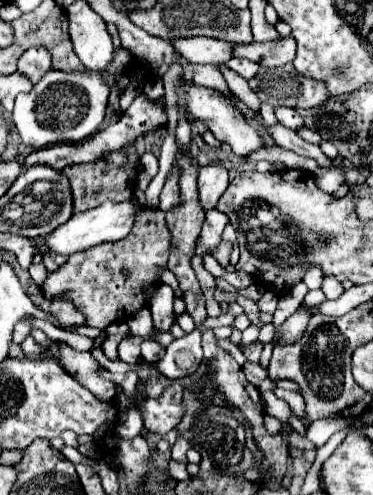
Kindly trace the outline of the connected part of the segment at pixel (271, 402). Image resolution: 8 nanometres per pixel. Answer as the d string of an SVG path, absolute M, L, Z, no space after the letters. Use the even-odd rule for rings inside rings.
M262 392L262 406L264 406L264 412L268 416L274 416L278 418L282 424L288 424L290 420L290 410L288 410L288 404L280 398L276 398L272 392Z

